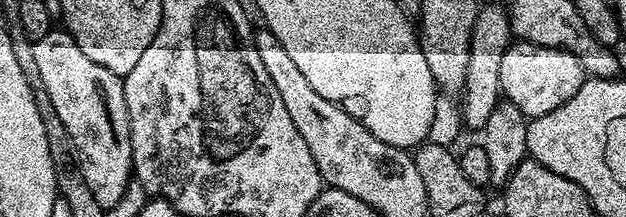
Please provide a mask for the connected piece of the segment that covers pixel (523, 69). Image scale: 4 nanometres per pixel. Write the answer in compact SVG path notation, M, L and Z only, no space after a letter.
M515 42L501 58L499 91L506 103L517 106L523 116L534 118L549 114L549 110L557 110L557 106L565 106L565 102L569 102L569 98L581 90L584 79L581 62L577 62L573 54L562 52L560 48L538 48L532 44Z

